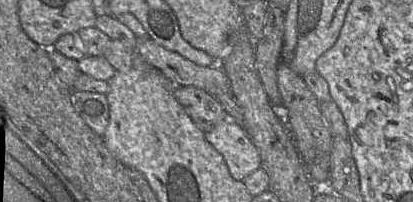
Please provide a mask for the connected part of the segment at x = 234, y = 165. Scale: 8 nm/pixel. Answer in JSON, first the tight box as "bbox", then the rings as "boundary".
{"bbox":[205,119,261,181],"boundary":[[[225,119],[206,132],[205,138],[224,157],[234,179],[243,181],[261,168],[259,151],[242,124]]]}

